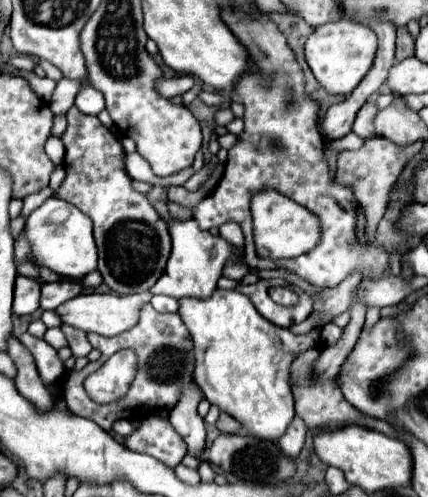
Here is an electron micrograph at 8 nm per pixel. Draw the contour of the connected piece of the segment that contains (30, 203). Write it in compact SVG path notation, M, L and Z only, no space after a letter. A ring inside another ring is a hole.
M46 187L46 189L40 189L40 193L32 193L24 199L24 209L22 209L22 215L30 215L34 209L38 209L48 197L52 197L52 189Z

